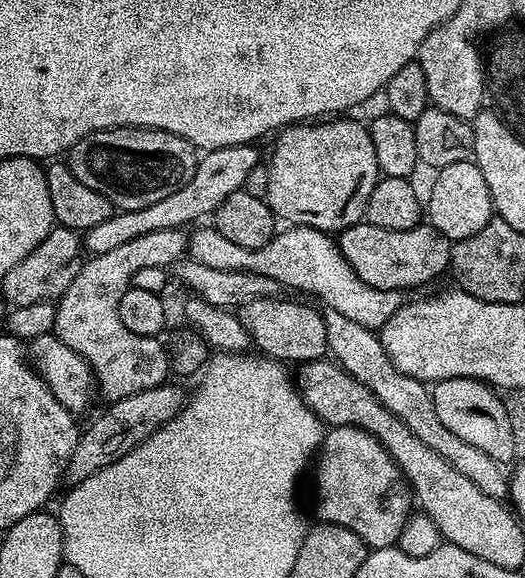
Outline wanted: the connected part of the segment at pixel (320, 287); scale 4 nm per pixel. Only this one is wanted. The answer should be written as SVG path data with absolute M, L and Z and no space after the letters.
M209 225L190 234L187 251L192 260L205 263L207 267L259 274L278 286L309 293L321 299L326 308L374 331L379 331L395 315L395 311L405 304L407 297L402 290L372 288L364 283L343 258L340 246L330 234L305 226L285 229L276 232L263 247L251 249L224 238L221 232Z

